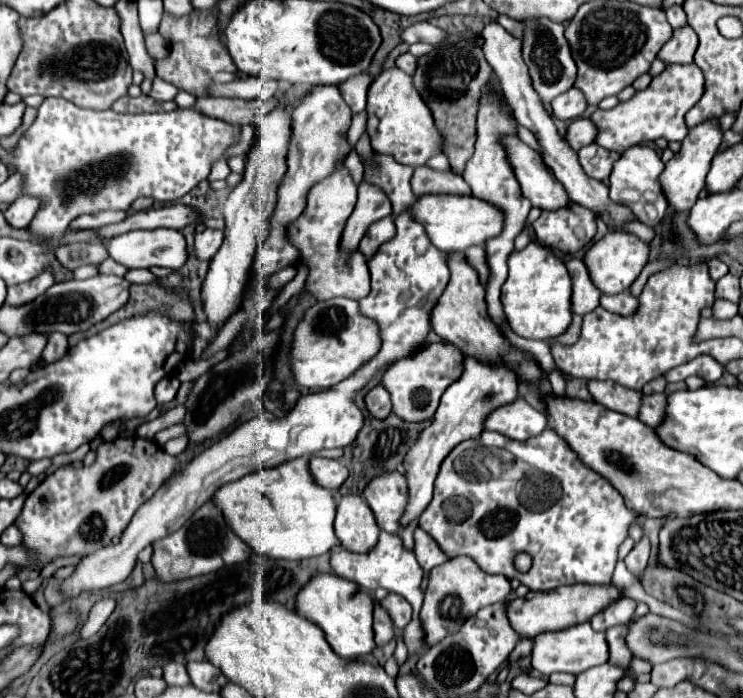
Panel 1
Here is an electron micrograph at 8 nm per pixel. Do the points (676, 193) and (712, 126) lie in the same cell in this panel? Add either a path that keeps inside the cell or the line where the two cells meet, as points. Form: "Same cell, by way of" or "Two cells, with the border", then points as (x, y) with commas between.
Same cell, by way of (701, 149)

